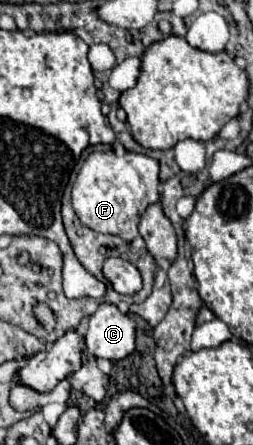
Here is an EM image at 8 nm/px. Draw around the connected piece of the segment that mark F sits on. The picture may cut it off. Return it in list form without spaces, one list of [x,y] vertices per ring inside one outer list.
[[[93,151],[73,185],[73,209],[81,223],[97,233],[117,235],[127,243],[139,235],[139,219],[155,201],[159,201],[159,163],[141,153],[119,157],[113,151]]]

